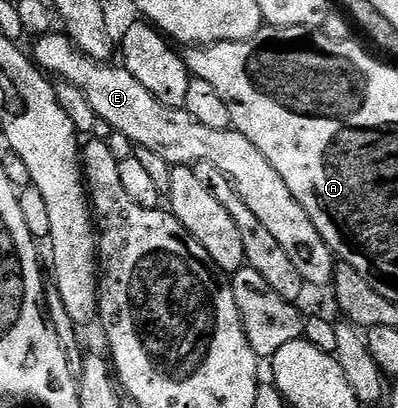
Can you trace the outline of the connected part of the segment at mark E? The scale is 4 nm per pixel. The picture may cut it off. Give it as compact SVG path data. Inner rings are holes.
M48 33L34 40L34 62L48 76L58 77L79 89L85 95L85 101L93 105L93 113L100 124L108 123L111 131L129 137L135 147L150 149L173 165L208 163L221 169L221 173L225 173L228 181L235 186L241 201L249 205L253 217L257 217L259 224L273 233L277 245L281 245L289 261L297 265L297 273L301 273L304 284L323 287L334 280L336 256L327 248L321 233L317 233L317 225L309 221L309 213L301 209L297 197L293 197L285 181L281 181L281 173L269 165L261 149L257 149L249 137L234 129L209 129L193 121L193 117L189 117L182 107L170 107L157 101L157 97L153 97L153 93L149 93L149 89L145 89L145 85L141 85L141 81L137 81L137 77L133 77L126 67L110 67L110 62L90 59L66 34L55 34Z

